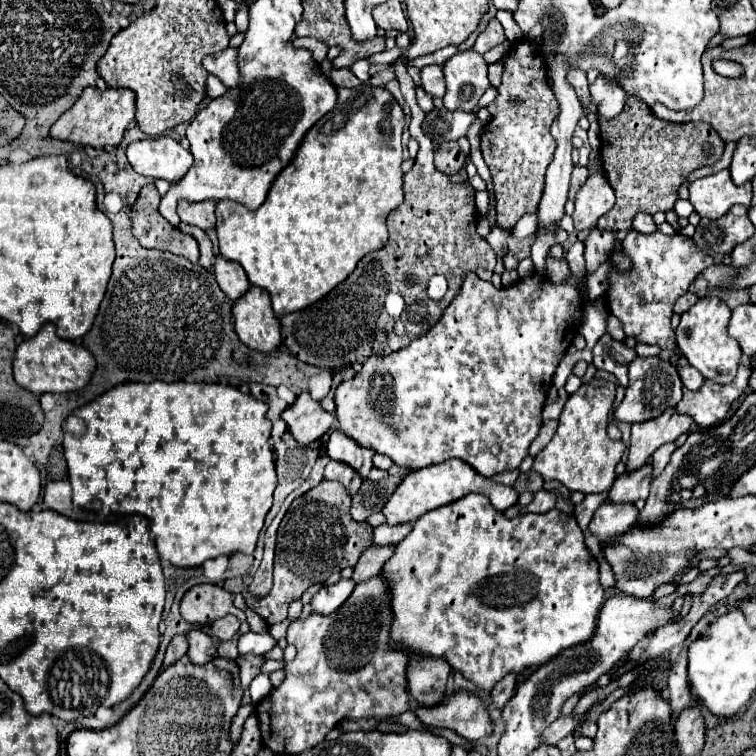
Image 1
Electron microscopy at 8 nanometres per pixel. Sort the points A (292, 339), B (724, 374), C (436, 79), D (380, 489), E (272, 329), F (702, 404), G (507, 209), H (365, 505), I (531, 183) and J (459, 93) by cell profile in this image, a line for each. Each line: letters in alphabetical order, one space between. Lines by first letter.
A
B
C
D H
E
F
G I
J

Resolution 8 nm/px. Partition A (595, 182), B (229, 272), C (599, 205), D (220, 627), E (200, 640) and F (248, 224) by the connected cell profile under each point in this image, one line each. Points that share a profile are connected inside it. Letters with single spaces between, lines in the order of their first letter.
A C
B
D
E
F

